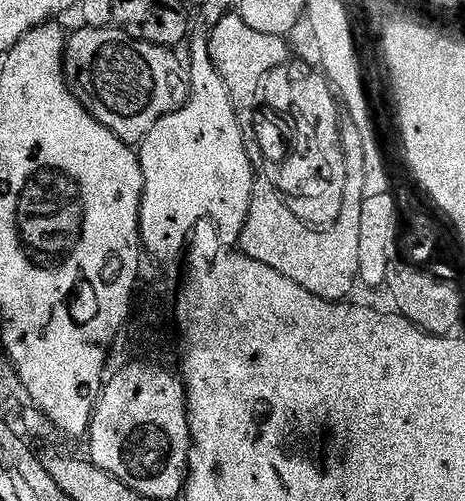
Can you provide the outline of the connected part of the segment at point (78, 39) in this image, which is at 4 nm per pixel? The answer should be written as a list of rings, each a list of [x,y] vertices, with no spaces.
[[[80,27],[67,39],[67,52],[63,54],[63,73],[67,77],[67,86],[71,88],[78,101],[113,135],[128,143],[142,142],[145,134],[157,123],[157,119],[176,108],[175,96],[179,88],[185,85],[185,65],[179,62],[174,48],[166,45],[151,45],[147,41],[134,41],[118,27],[91,29]]]

